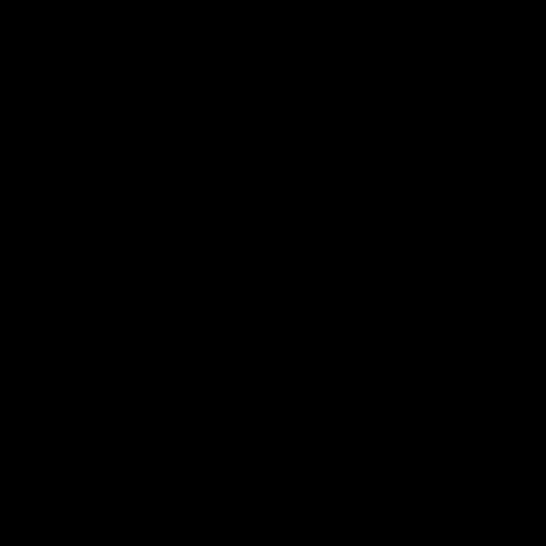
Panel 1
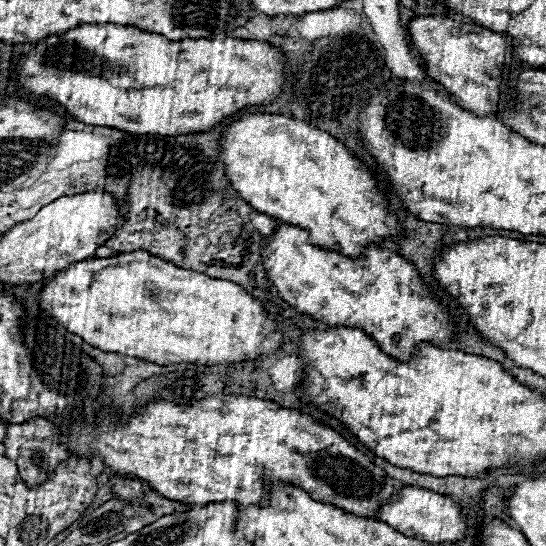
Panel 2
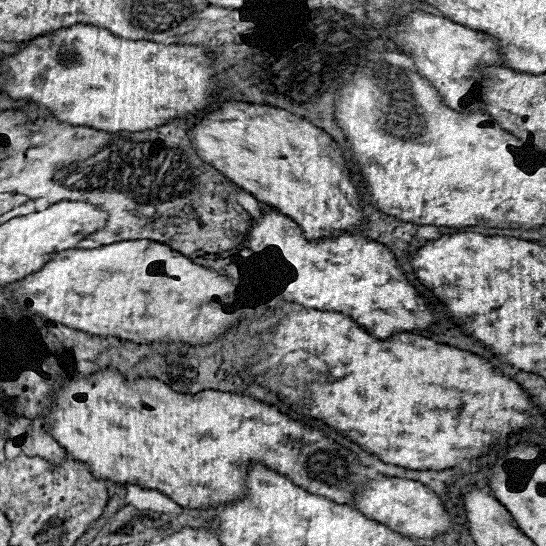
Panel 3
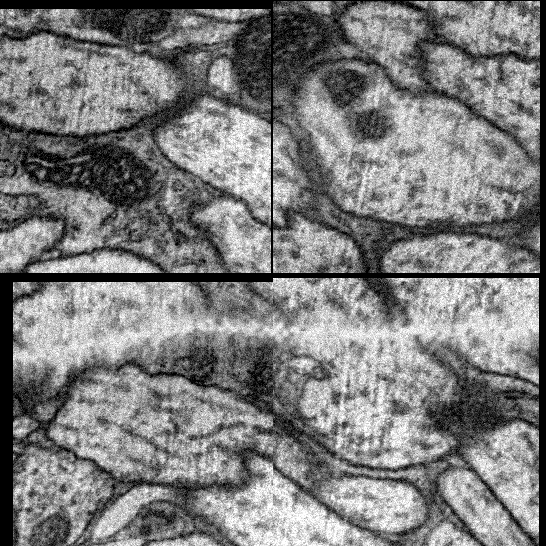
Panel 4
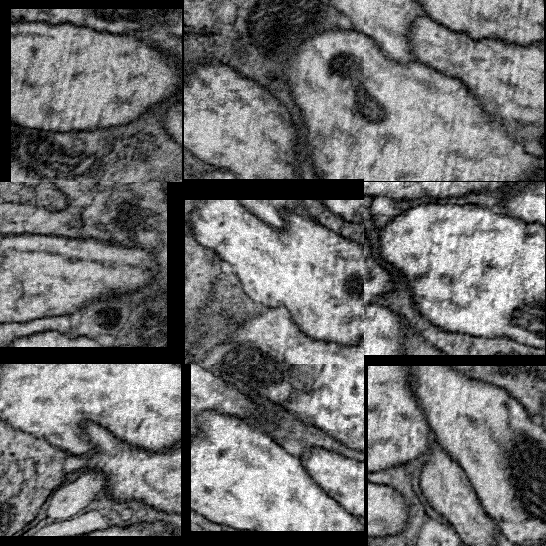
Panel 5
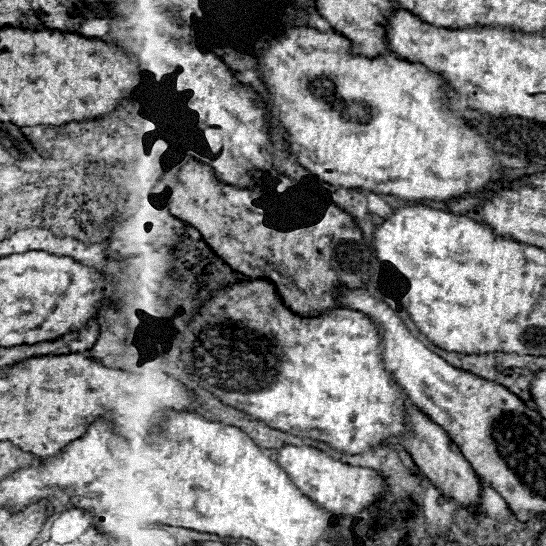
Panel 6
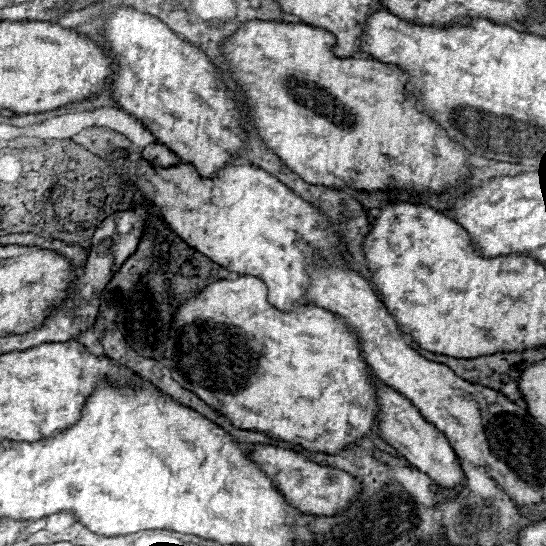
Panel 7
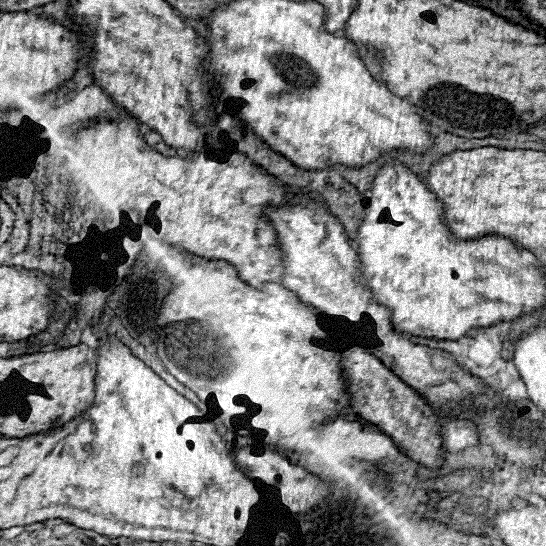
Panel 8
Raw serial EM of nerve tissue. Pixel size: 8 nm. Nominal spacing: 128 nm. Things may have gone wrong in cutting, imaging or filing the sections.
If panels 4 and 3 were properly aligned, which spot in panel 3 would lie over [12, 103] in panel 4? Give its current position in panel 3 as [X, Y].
[33, 93]

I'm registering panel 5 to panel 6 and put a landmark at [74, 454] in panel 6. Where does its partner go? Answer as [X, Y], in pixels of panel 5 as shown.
[70, 432]

